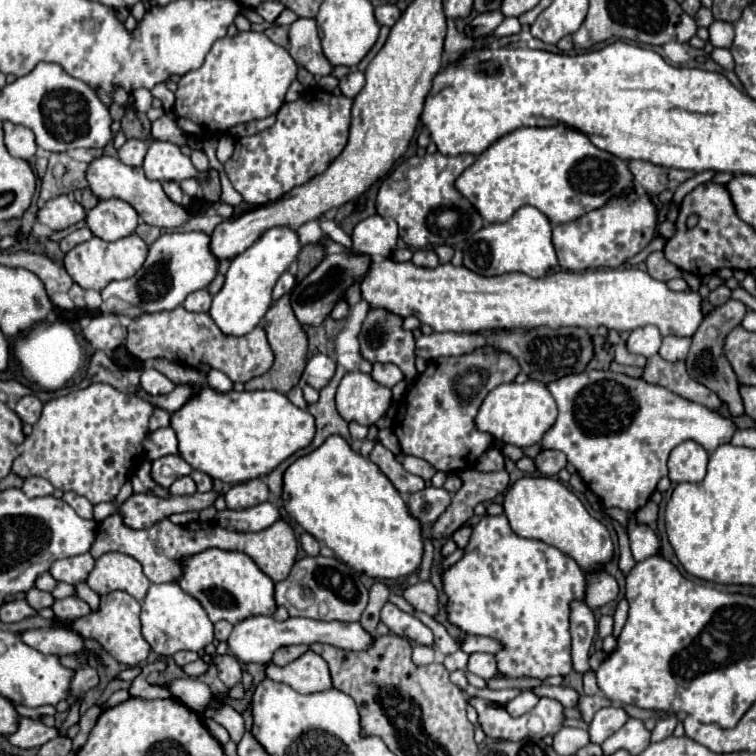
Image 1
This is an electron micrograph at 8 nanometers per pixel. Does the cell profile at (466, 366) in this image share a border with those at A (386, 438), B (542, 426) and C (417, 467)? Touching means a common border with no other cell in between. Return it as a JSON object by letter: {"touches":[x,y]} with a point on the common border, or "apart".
{"A":{"touches":[397,438]},"B":{"touches":[481,404]},"C":{"touches":[421,459]}}

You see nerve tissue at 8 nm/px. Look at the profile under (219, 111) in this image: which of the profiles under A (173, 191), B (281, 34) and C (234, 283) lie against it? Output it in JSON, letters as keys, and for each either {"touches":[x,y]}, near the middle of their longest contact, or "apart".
{"A":"apart","B":{"touches":[274,41]},"C":"apart"}

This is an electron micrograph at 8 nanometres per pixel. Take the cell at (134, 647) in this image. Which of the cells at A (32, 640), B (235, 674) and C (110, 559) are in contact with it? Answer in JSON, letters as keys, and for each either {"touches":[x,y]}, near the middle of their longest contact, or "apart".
{"A":{"touches":[77,633]},"B":"apart","C":{"touches":[123,591]}}

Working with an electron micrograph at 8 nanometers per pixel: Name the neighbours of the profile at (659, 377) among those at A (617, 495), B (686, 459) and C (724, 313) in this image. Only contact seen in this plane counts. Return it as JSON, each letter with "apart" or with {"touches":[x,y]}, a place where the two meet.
{"A":{"touches":[678,395]},"B":"apart","C":{"touches":[702,383]}}

